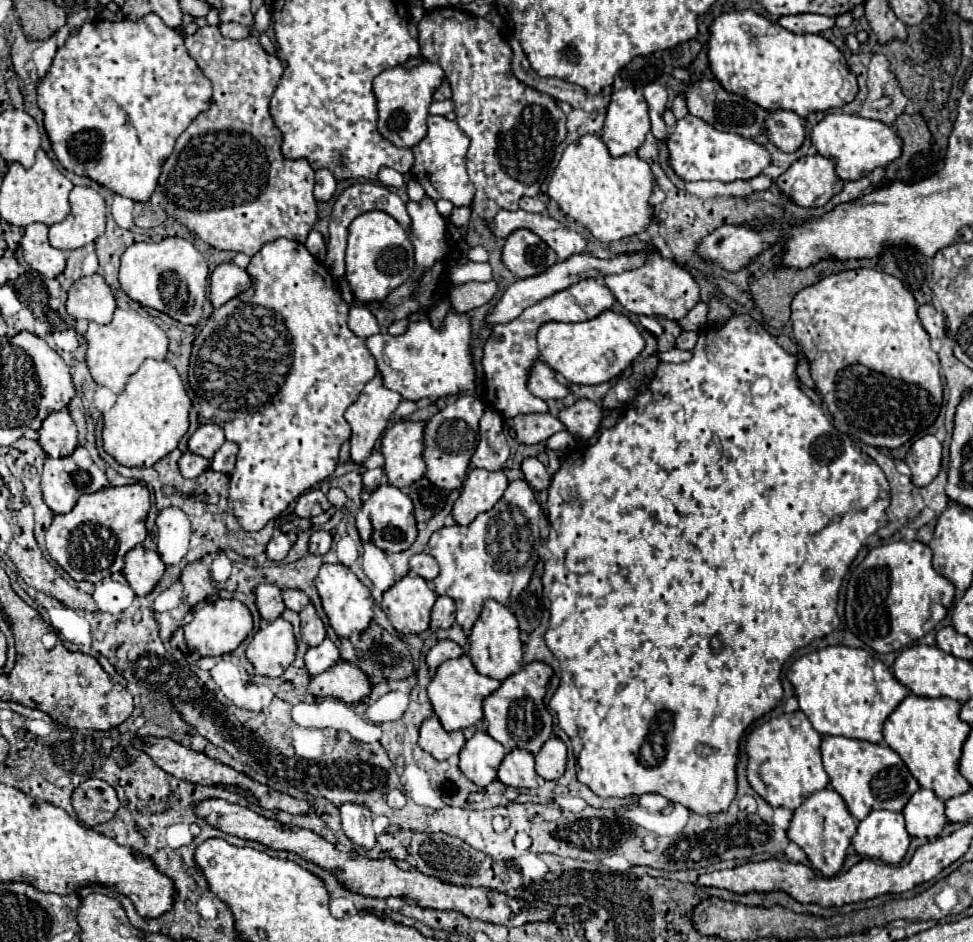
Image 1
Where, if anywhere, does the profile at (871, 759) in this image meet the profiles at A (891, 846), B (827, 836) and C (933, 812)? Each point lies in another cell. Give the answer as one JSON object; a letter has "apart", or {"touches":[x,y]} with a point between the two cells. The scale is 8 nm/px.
{"A":{"touches":[879,809]},"B":{"touches":[844,801]},"C":{"touches":[910,798]}}

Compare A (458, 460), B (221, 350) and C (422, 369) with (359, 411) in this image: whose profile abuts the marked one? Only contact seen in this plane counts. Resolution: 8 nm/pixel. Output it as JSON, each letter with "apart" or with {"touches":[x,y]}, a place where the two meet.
{"A":"apart","B":{"touches":[352,403]},"C":{"touches":[388,387]}}

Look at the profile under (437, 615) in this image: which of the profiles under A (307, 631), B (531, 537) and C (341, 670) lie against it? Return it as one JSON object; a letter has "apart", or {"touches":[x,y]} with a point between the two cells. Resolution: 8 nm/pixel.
{"A":"apart","B":{"touches":[454,604]},"C":"apart"}

